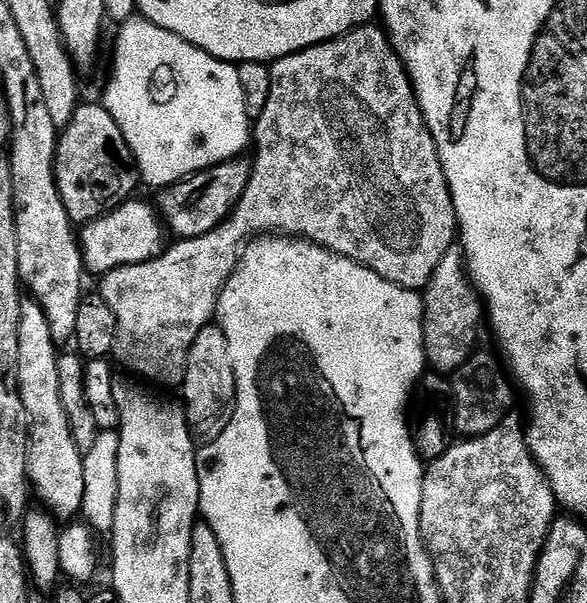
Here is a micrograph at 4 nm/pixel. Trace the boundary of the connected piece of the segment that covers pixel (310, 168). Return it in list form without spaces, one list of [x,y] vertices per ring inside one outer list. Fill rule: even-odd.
[[[368,25],[358,27],[349,33],[345,33],[336,39],[330,39],[324,43],[313,45],[304,51],[293,53],[289,57],[281,57],[270,64],[271,88],[269,89],[269,102],[265,105],[265,113],[261,113],[259,119],[253,123],[253,162],[249,185],[241,197],[241,201],[231,212],[230,219],[224,221],[217,229],[205,233],[205,237],[193,237],[192,239],[180,239],[172,242],[155,259],[135,265],[125,265],[107,272],[102,276],[101,294],[109,309],[113,309],[113,317],[117,317],[117,337],[115,338],[114,358],[124,363],[131,372],[140,380],[152,379],[163,387],[178,388],[185,377],[189,349],[193,341],[197,341],[197,333],[205,329],[216,318],[219,306],[219,295],[223,287],[229,281],[231,274],[245,250],[245,244],[252,237],[262,236],[264,233],[282,233],[287,237],[302,237],[310,242],[319,244],[329,251],[336,251],[347,259],[357,261],[363,267],[367,267],[373,273],[385,277],[385,281],[396,283],[398,287],[404,287],[410,291],[422,292],[426,287],[429,277],[433,277],[433,269],[441,262],[441,257],[449,248],[457,243],[457,220],[455,218],[455,206],[451,190],[445,177],[445,169],[441,165],[439,150],[435,139],[431,136],[431,130],[427,128],[425,117],[419,108],[419,102],[415,96],[415,87],[407,75],[405,65],[401,57],[396,53],[395,46],[382,26]]]

